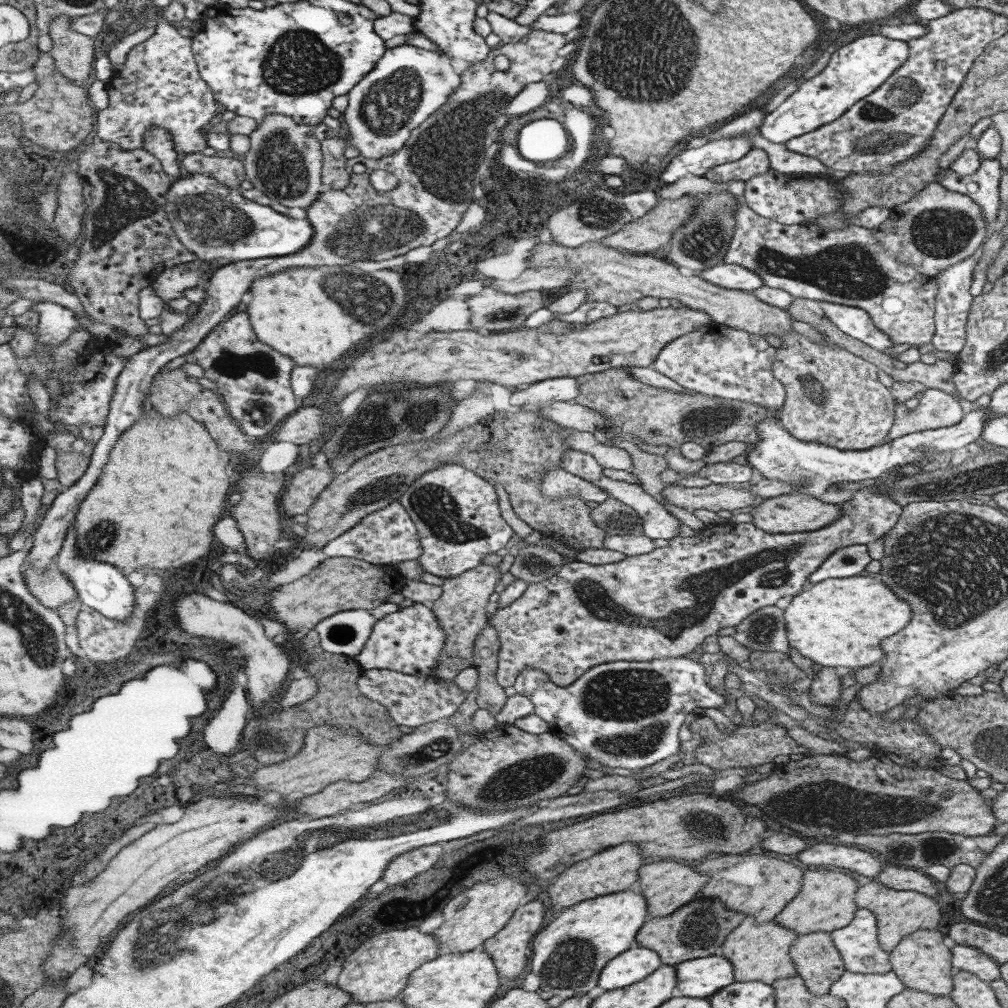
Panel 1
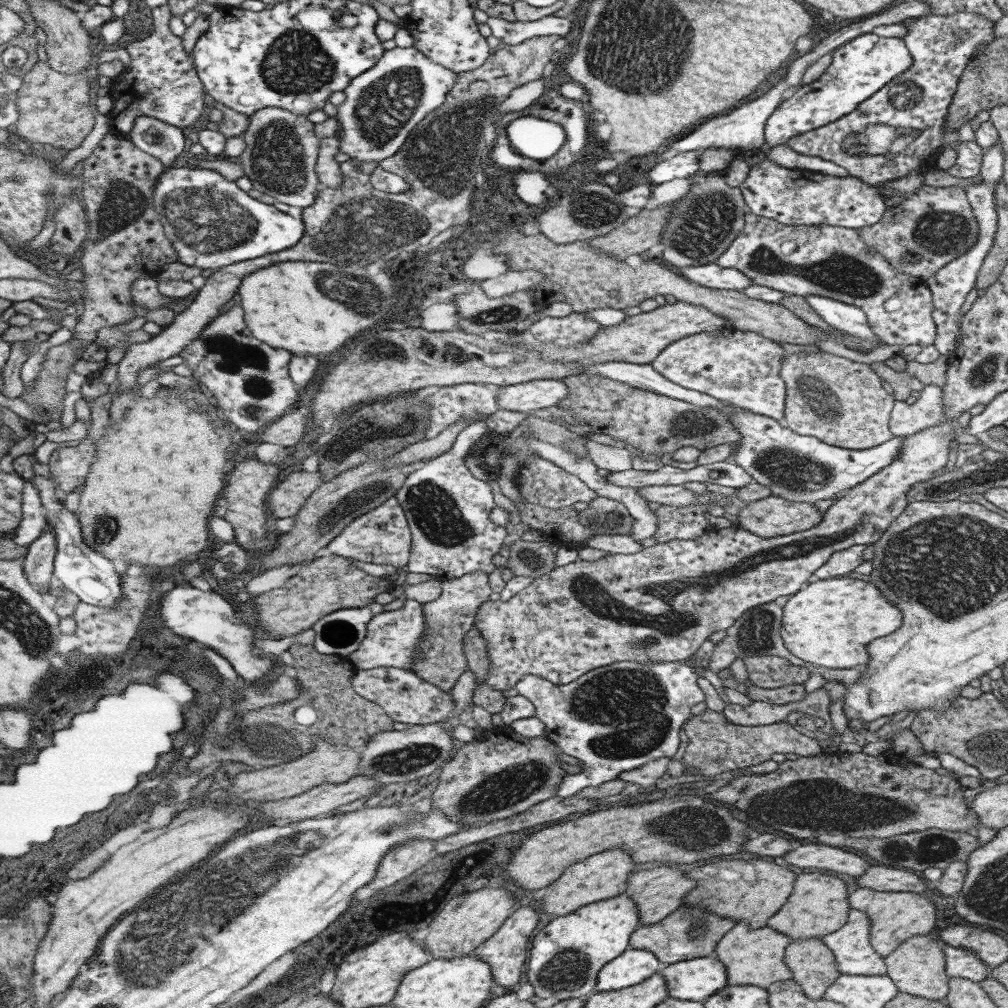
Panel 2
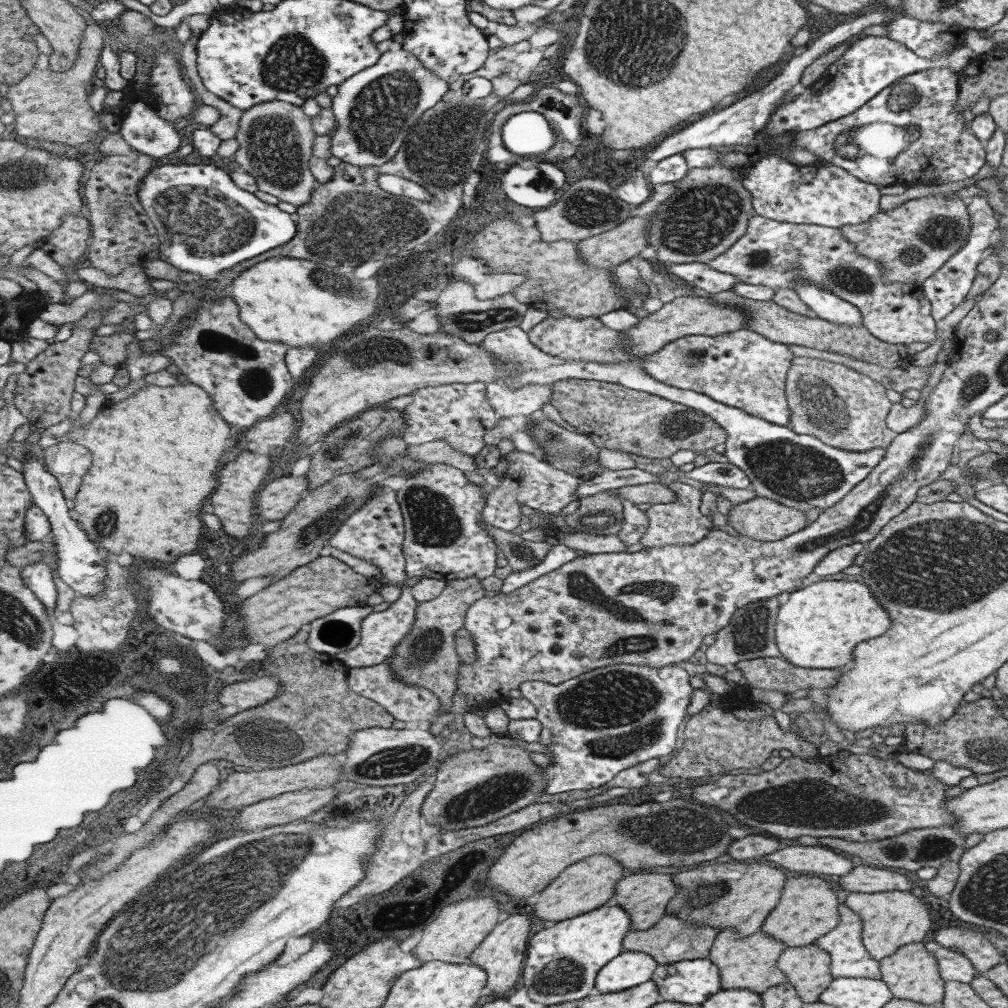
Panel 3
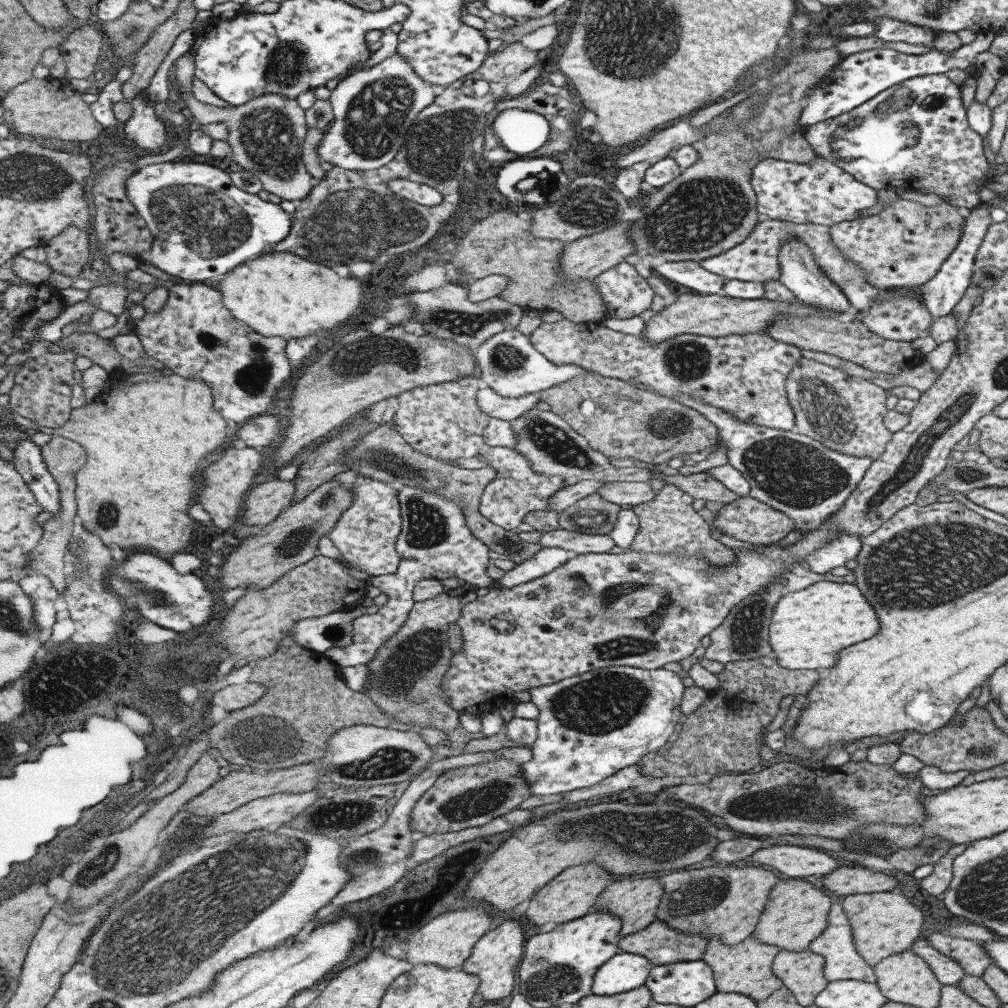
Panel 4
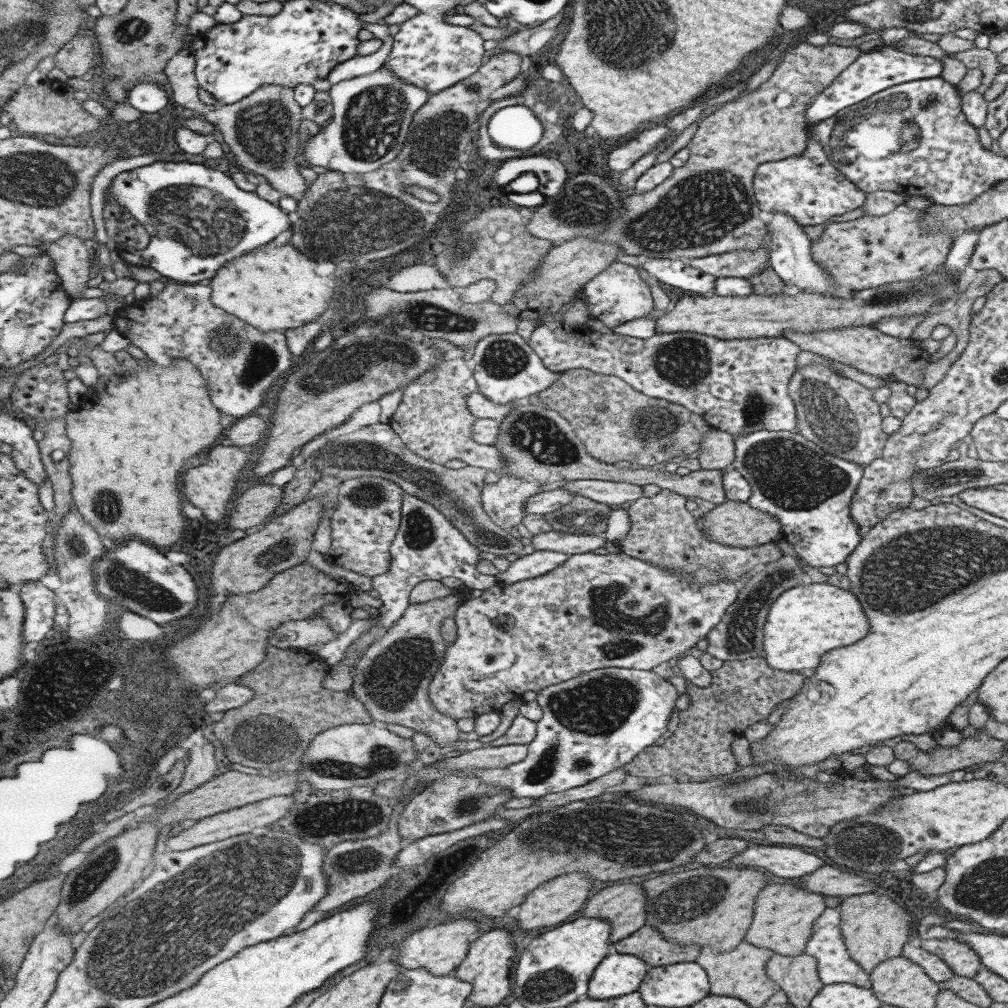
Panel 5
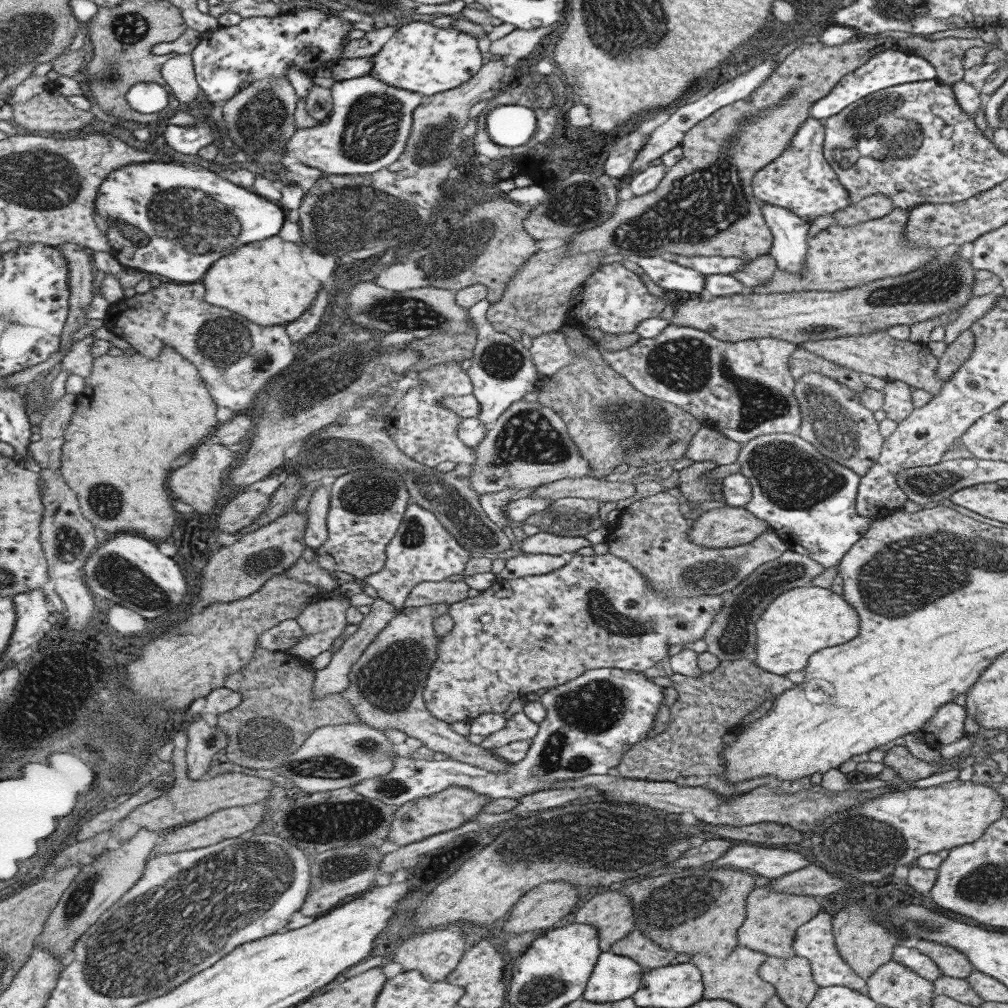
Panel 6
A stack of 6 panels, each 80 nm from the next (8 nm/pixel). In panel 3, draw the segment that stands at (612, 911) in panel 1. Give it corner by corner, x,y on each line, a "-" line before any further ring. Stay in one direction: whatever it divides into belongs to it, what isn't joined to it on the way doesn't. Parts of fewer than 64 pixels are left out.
605,903
581,916
562,920
531,938
523,987
528,996
545,1006
581,1001
596,992
598,974
623,951
623,941
631,932
631,915
618,903

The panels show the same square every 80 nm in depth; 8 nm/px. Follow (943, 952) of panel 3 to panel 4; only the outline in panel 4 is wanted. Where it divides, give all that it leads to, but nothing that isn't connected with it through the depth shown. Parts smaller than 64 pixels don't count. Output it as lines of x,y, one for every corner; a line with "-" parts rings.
911,944
909,949
927,963
934,977
942,985
953,985
965,976
963,969
954,960
943,956
927,944

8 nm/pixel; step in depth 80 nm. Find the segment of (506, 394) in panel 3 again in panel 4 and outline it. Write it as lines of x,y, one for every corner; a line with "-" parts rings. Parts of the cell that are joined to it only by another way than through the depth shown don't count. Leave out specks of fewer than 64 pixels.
485,385
482,390
479,390
479,394
477,394
477,404
481,407
481,410
492,418
503,420
512,420
523,416
529,409
537,406
539,400
545,400
545,397
542,394
527,394
519,398
501,397
497,391
493,391
488,385

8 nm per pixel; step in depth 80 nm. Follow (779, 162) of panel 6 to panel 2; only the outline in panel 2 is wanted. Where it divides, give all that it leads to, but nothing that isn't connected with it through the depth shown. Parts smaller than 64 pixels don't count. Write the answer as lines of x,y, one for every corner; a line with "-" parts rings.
765,156
761,162
757,163
757,166
748,168
747,176
738,189
741,191
749,212
785,226
826,225
857,230
863,226
875,225
887,209
883,205
884,199
879,196
878,190
873,185
861,182
858,178
849,175
838,177
810,170
781,168
773,164
771,160
767,160

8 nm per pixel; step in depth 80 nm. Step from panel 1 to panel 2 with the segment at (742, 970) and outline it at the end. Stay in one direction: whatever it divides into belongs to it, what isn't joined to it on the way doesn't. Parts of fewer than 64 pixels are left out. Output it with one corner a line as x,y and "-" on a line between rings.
736,922
717,942
712,956
725,967
727,985
741,986
752,984
759,988
767,988
777,981
786,981
792,978
791,971
783,962
784,948
791,942
788,936
763,926
751,930
746,922

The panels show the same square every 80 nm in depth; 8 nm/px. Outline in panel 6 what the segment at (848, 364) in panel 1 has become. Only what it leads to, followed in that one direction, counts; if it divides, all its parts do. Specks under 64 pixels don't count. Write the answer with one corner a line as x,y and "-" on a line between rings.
807,372
793,382
794,392
800,410
800,425
795,434
812,444
825,459
832,460
857,476
865,476
879,456
884,439
871,411
859,404
858,390
843,385
818,372

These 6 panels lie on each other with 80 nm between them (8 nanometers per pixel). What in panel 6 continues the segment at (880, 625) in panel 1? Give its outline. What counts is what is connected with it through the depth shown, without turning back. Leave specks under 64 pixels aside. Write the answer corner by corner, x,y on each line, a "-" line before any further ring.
814,585
800,587
780,593
754,622
755,658
752,660
759,668
773,674
784,675
804,669
807,658
819,650
845,644
859,634
859,619
843,596
838,596
827,588

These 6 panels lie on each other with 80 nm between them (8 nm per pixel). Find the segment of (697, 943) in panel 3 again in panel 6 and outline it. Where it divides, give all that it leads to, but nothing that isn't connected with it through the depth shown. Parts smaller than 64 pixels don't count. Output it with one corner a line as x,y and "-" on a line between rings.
635,930
627,938
617,941
610,950
619,955
635,959
646,970
684,963
690,960
688,954
665,950
657,946
644,932

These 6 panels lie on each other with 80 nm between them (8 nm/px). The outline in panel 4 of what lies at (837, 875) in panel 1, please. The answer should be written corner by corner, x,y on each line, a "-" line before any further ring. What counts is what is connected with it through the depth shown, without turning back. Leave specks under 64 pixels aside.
783,877
769,889
751,935
761,944
778,946
789,952
805,951
808,944
822,933
827,924
827,911
832,904
831,898
809,883
809,880

